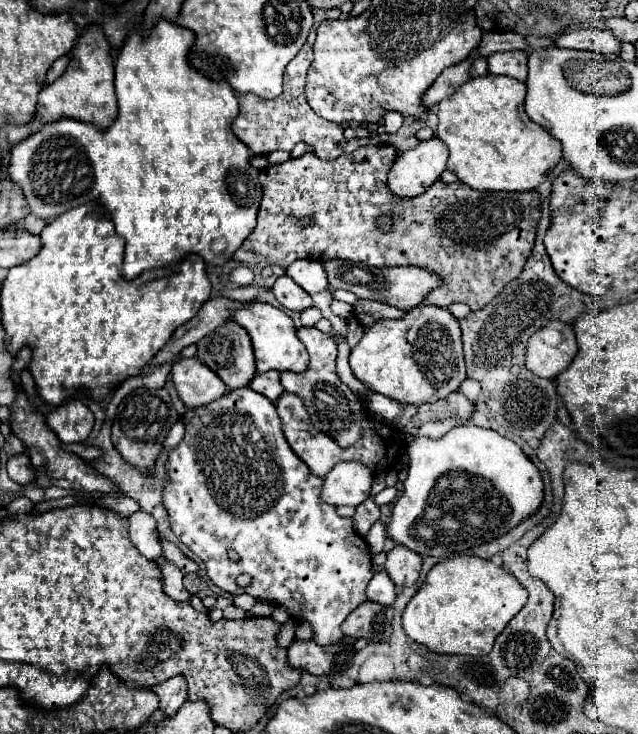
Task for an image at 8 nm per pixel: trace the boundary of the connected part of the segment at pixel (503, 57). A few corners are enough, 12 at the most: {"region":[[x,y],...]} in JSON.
{"region":[[495,52],[487,58],[491,74],[527,78],[527,54]]}

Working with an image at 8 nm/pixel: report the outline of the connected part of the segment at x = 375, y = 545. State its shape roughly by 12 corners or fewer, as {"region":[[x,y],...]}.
{"region":[[381,520],[367,532],[371,554],[379,554],[385,542]]}

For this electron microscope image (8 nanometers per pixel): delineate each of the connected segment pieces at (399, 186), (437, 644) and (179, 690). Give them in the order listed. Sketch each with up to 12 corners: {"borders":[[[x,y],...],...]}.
{"borders":[[[421,140],[397,156],[389,188],[423,194],[445,170],[447,146]],[[491,560],[429,570],[403,612],[433,652],[483,656],[527,590]],[[177,674],[153,686],[167,716],[187,700],[187,680]]]}

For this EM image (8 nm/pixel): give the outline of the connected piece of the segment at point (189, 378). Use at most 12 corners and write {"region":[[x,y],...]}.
{"region":[[181,358],[171,380],[185,406],[227,394],[223,380],[199,358]]}

